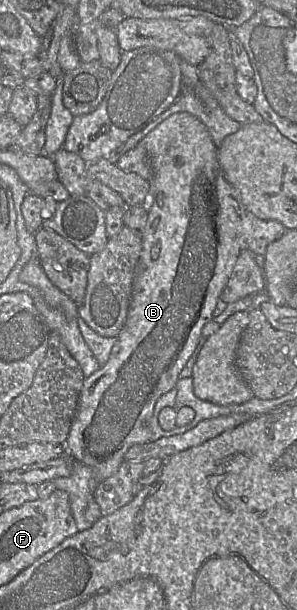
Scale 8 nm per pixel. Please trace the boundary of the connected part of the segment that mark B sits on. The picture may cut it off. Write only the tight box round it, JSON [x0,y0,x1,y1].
[65,112,247,483]

